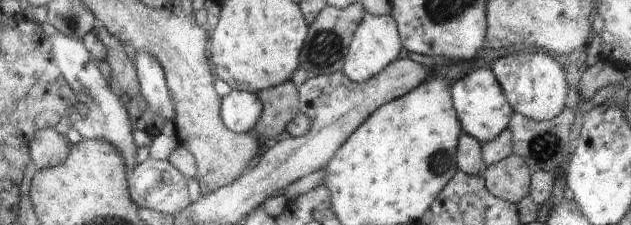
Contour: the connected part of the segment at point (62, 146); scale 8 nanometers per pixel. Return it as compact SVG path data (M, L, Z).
M56 128L40 130L31 143L33 161L38 169L53 168L68 161L72 144Z

